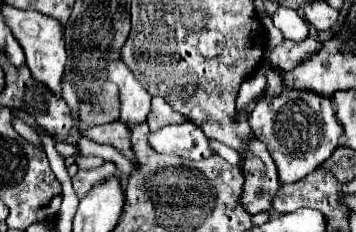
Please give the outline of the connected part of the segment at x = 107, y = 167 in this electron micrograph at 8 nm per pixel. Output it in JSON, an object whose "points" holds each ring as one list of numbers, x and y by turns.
{"points":[[103,163,100,168,78,170,72,177,72,185,79,199,85,197,98,181,111,177,111,175,119,175,117,167,113,163]]}

